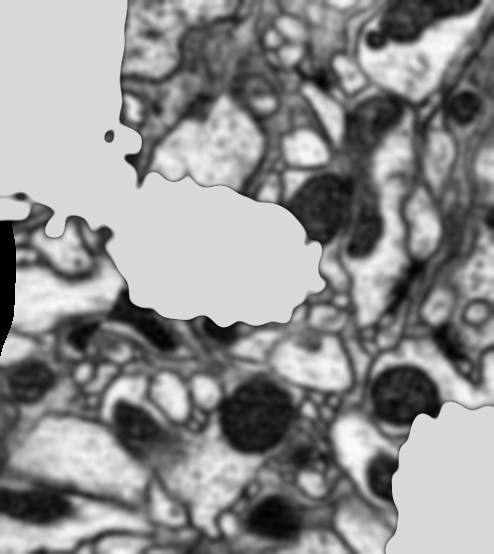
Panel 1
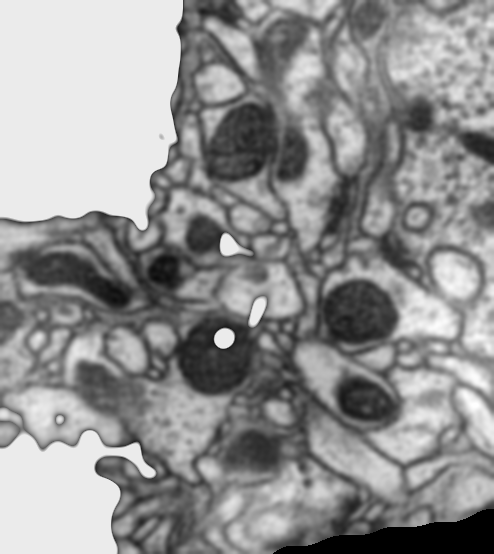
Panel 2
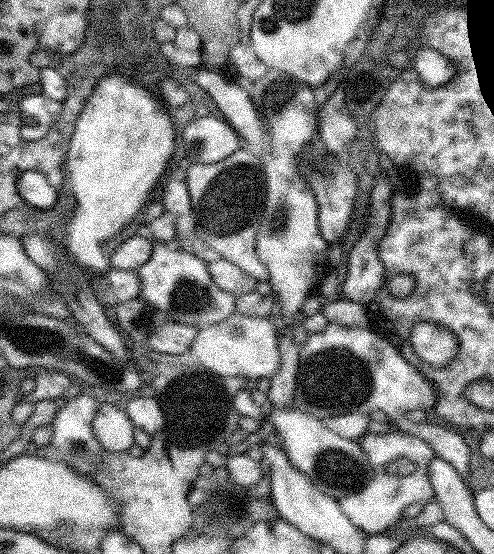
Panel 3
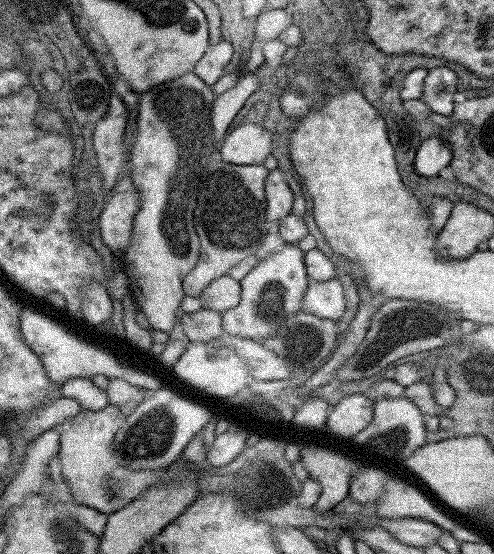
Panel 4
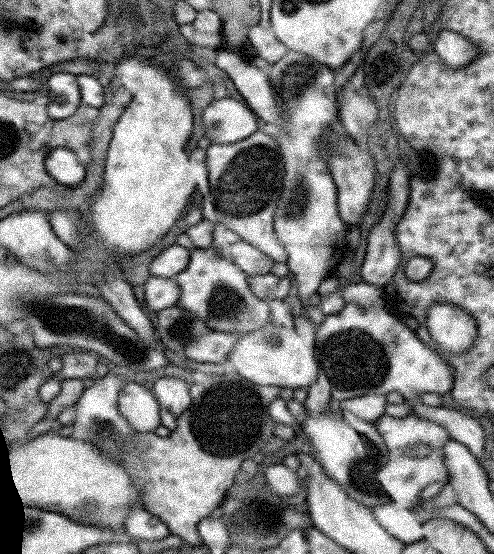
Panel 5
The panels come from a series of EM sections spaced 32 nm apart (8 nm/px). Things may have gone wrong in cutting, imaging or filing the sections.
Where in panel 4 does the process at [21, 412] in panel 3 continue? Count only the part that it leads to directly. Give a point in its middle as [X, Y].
[444, 395]

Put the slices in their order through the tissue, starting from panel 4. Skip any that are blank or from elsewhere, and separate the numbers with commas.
4, 1, 2, 5, 3

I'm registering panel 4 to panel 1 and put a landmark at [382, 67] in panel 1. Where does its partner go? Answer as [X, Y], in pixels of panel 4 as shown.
[181, 53]

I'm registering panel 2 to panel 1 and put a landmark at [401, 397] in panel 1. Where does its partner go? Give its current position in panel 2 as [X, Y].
[355, 313]

